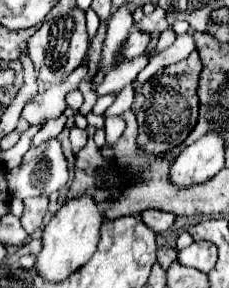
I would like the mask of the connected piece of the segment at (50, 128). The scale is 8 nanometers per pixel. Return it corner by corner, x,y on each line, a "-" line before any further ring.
62,115
57,119
50,119
46,122
44,128
42,128
32,140
34,146
39,146
43,142
57,137
58,134
63,130
64,125
67,121
67,117

